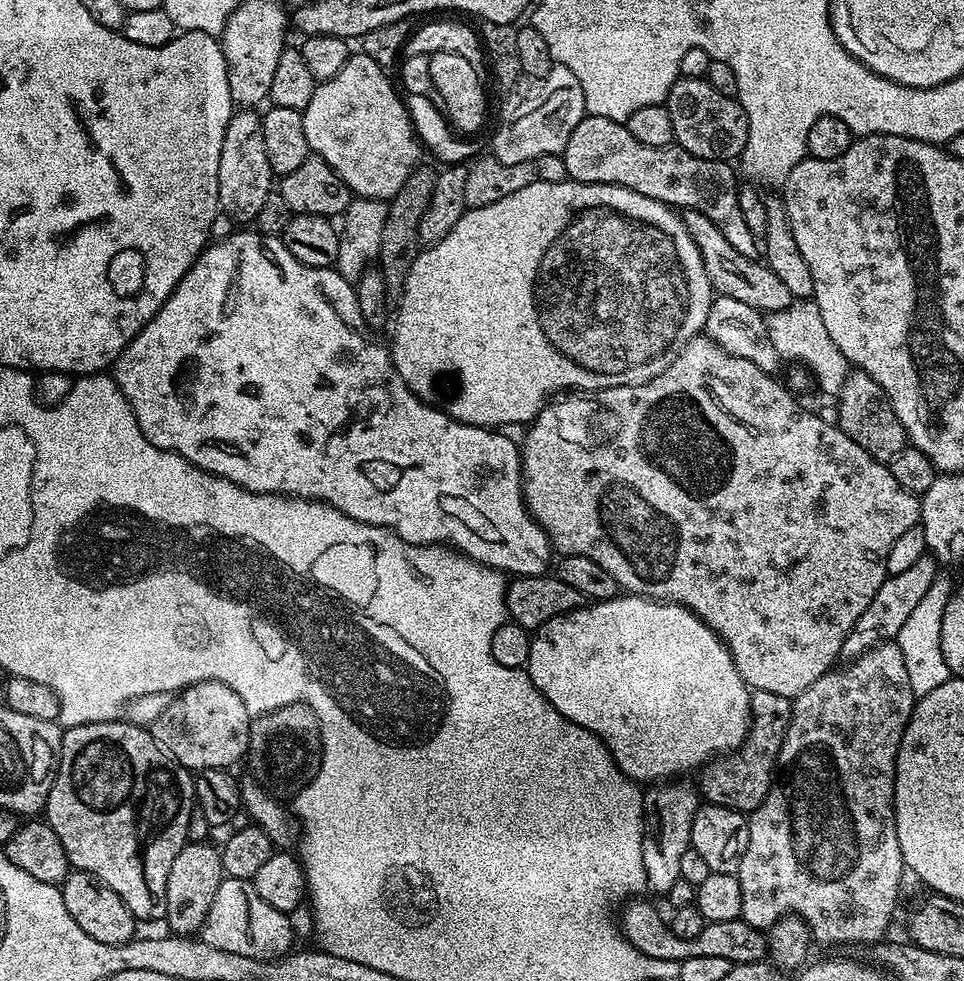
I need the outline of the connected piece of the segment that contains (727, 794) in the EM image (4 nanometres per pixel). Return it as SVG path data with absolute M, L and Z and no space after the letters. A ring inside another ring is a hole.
M755 690L751 693L752 698L752 723L748 729L748 736L744 743L734 752L727 753L709 763L703 769L698 792L707 803L717 804L733 808L736 812L751 814L756 811L758 805L766 798L766 794L772 788L774 777L778 769L776 759L782 750L782 742L786 738L786 730L790 726L792 717L792 700L782 694L770 694L770 690Z

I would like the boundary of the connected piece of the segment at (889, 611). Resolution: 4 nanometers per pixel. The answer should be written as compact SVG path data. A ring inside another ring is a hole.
M925 554L910 566L910 570L902 570L902 574L894 574L878 586L878 594L874 594L874 602L862 610L862 615L858 617L858 622L850 630L846 642L842 642L840 660L847 662L856 660L863 652L869 652L874 646L895 641L898 630L902 630L902 625L908 621L908 617L915 608L918 601L925 596L926 590L936 581L938 575L938 561L935 556Z

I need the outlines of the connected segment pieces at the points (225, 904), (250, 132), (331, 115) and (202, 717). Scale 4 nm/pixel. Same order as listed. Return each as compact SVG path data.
M225 878L220 881L218 894L214 894L214 902L210 902L210 910L198 936L218 950L230 950L230 954L242 954L246 958L259 960L279 960L288 955L293 947L292 924L288 920L291 920L289 913L274 910L274 906L262 902L256 889L245 881Z
M256 110L233 111L230 122L226 126L226 138L222 138L222 158L218 166L218 198L219 211L224 212L232 220L255 221L258 210L266 202L266 198L274 190L274 173L270 166L270 158L266 158L266 142L262 142L262 116Z
M363 54L349 55L346 66L342 66L342 70L334 74L334 78L317 83L314 98L310 98L303 110L309 149L323 158L357 197L385 202L396 196L398 190L402 190L406 178L410 178L413 168L417 167L419 160L416 159L419 158L420 152L422 153L405 101L393 77L391 80L388 75L382 65L374 62L374 58Z
M203 680L191 684L179 694L173 695L170 706L158 714L150 726L152 737L168 755L174 757L183 768L231 769L231 764L241 763L248 747L250 709L228 684Z

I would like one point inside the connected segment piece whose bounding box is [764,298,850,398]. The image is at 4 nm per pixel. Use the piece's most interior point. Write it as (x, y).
(797, 333)

